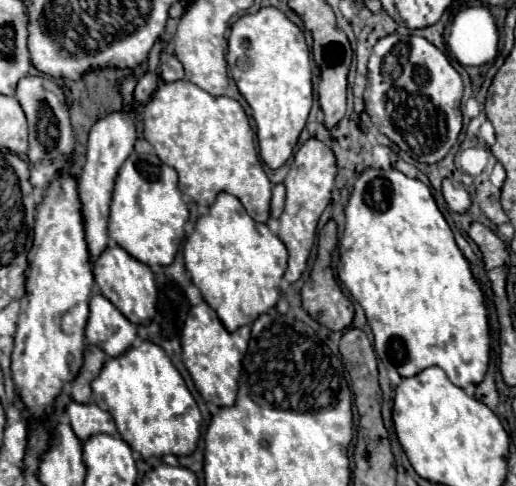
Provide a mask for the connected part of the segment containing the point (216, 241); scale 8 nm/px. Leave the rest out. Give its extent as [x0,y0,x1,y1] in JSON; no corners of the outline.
[183,193,287,333]

